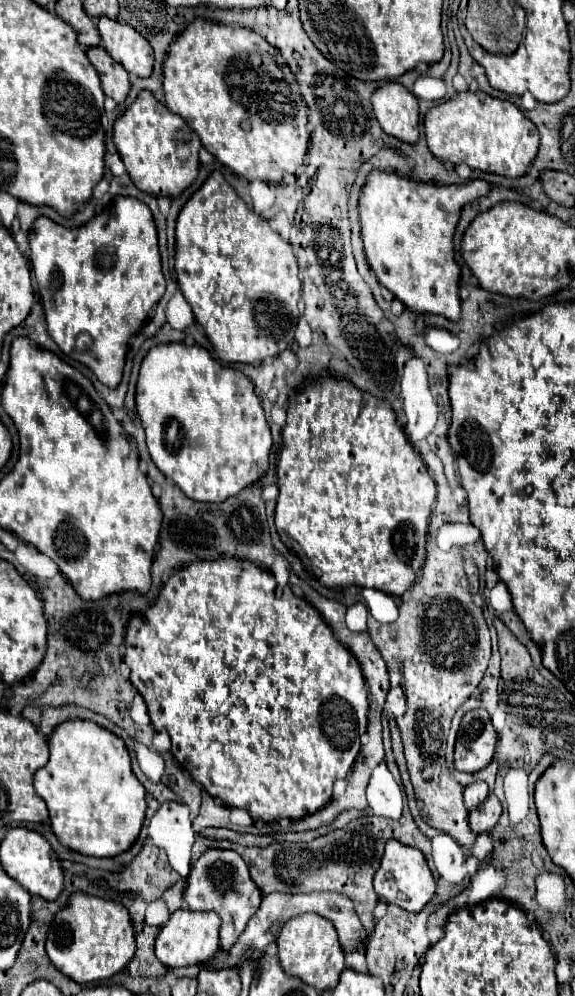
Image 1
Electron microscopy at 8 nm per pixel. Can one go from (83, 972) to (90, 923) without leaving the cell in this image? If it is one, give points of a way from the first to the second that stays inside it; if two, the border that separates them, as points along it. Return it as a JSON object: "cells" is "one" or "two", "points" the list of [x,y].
{"cells":"one","points":[[86,964]]}

